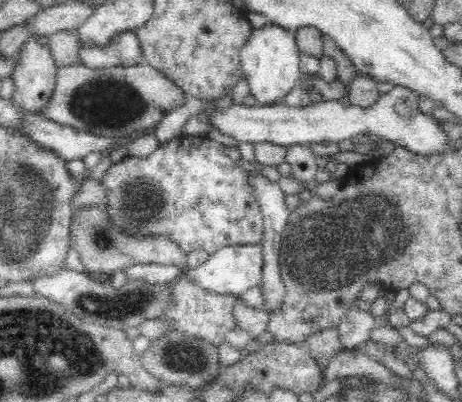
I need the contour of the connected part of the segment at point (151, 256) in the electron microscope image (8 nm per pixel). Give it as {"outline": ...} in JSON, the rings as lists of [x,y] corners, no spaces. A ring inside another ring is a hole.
{"outline":[[[102,206],[94,207],[80,213],[73,221],[71,221],[71,248],[75,248],[81,256],[87,274],[96,276],[97,278],[108,279],[119,269],[127,268],[136,264],[161,264],[162,266],[176,266],[180,270],[186,268],[188,264],[188,253],[182,250],[179,244],[172,239],[160,236],[134,238],[128,235],[122,235],[118,229],[112,227],[106,221],[106,213]]]}

